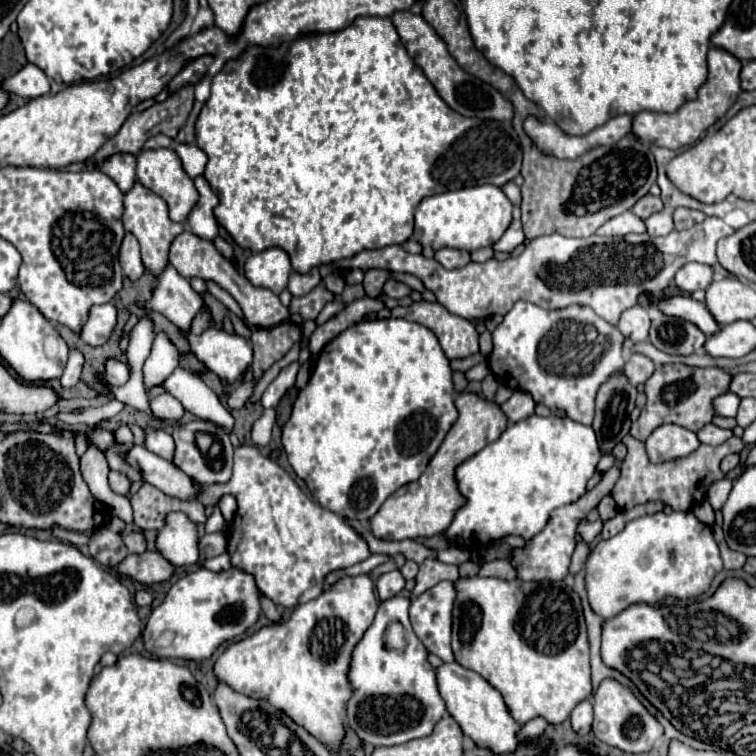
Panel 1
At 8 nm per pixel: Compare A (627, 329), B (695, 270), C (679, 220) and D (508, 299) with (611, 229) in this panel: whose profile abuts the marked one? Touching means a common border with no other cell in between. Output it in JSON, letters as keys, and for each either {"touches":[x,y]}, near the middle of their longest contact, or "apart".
{"A":"apart","B":"apart","C":"apart","D":{"touches":[619,236]}}

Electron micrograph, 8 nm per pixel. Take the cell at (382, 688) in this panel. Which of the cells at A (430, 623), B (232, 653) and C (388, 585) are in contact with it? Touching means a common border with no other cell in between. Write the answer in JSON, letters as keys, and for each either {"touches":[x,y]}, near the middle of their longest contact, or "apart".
{"A":{"touches":[413,629]},"B":{"touches":[349,661]},"C":{"touches":[392,597]}}

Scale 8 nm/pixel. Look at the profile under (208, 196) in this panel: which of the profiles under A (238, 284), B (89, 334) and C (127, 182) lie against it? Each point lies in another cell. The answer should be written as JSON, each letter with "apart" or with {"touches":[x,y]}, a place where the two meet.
{"A":{"touches":[198,236]},"B":"apart","C":"apart"}

